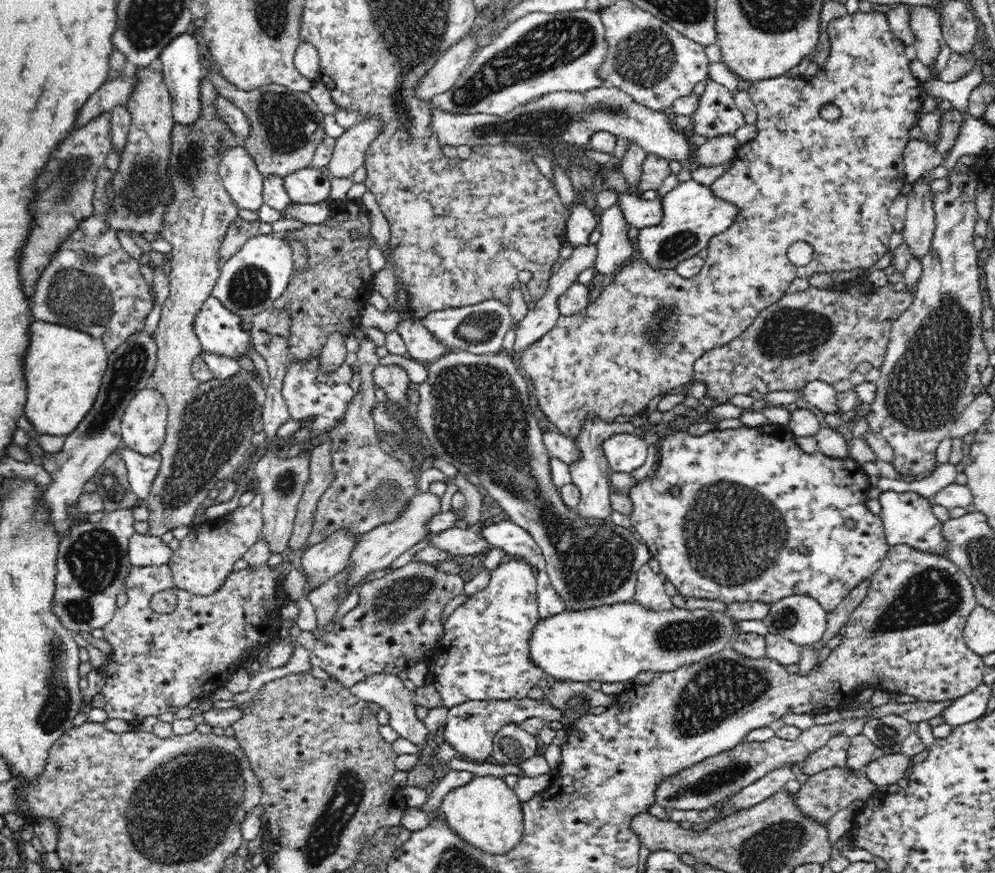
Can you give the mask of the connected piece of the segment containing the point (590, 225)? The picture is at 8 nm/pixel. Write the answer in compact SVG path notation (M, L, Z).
M576 198L576 201L578 201L578 203L576 203L571 208L571 213L570 213L570 216L568 216L568 220L566 223L566 228L567 228L566 238L567 238L568 242L571 243L572 246L575 246L575 247L586 246L586 244L590 244L589 243L590 234L598 232L598 229L596 228L596 226L598 226L598 222L596 222L597 216L595 216L595 213L597 211L592 211L592 210L588 209L586 207L586 205L582 202L579 202L579 200L577 200L577 198Z

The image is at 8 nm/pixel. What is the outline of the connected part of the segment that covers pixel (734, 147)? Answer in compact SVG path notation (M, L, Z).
M723 135L708 139L702 146L696 147L691 162L692 167L713 168L724 162L731 162L738 152L741 144L734 135Z

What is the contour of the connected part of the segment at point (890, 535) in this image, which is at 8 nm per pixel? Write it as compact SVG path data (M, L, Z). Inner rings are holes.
M881 492L879 495L886 542L889 546L910 545L919 551L947 556L947 540L942 536L942 525L932 513L928 498L917 492Z

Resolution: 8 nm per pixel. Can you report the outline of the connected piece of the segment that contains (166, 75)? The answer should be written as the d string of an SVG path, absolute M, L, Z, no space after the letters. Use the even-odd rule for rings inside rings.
M189 31L177 36L159 54L160 62L162 62L162 78L171 96L174 121L181 126L190 126L190 124L198 122L200 112L202 112L199 88L201 87L205 68L200 63L200 50L198 48L200 46L198 46L196 38L192 31Z

